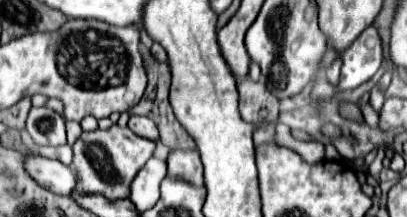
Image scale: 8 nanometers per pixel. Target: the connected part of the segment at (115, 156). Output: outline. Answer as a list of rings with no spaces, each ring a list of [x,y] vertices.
[[[112,125],[110,129],[82,133],[74,143],[72,169],[76,171],[76,189],[82,193],[100,193],[106,199],[126,199],[128,187],[144,163],[154,155],[156,143],[138,137],[128,127]]]

